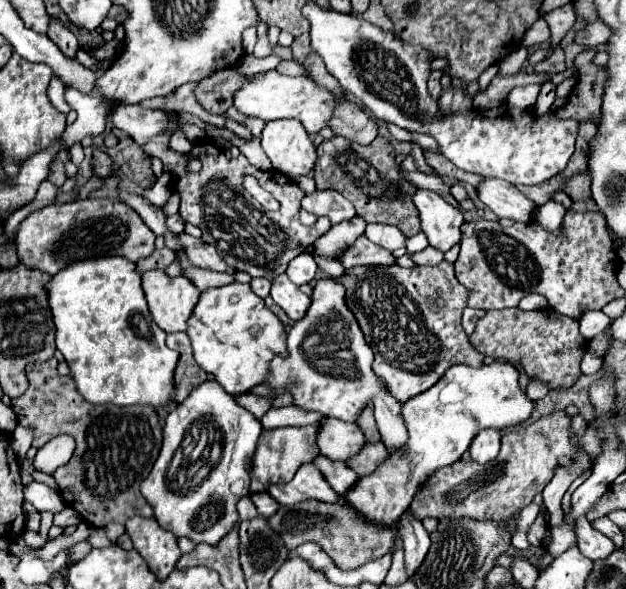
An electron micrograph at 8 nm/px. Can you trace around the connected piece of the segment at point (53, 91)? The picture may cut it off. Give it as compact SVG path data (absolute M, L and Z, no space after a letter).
M54 78L52 82L50 82L50 86L48 86L48 96L50 96L50 100L52 100L52 104L60 110L60 112L64 112L64 114L68 114L70 112L70 106L64 102L64 84L58 80L58 78Z

